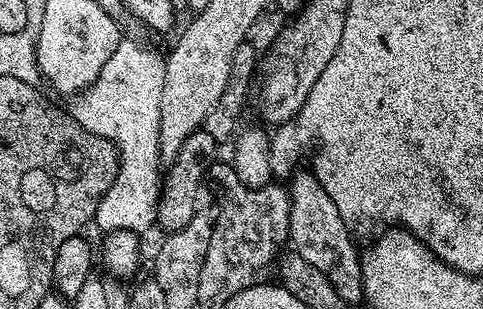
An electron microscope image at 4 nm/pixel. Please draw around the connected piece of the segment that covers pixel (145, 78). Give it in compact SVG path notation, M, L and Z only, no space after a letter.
M122 41L118 45L100 75L74 96L75 104L69 107L70 114L86 131L107 139L119 155L119 172L101 197L93 220L94 226L99 226L103 233L149 230L157 219L161 190L161 167L159 171L160 160L156 155L161 125L161 89L167 69L163 65L141 65L140 52L135 52L128 43Z

